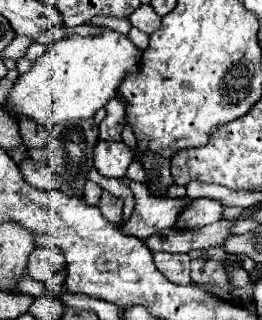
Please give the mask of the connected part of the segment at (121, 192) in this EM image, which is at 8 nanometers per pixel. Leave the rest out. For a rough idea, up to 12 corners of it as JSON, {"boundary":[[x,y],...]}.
{"boundary":[[95,167],[88,179],[123,199],[123,223],[135,206],[128,186],[119,179],[100,175]]}

